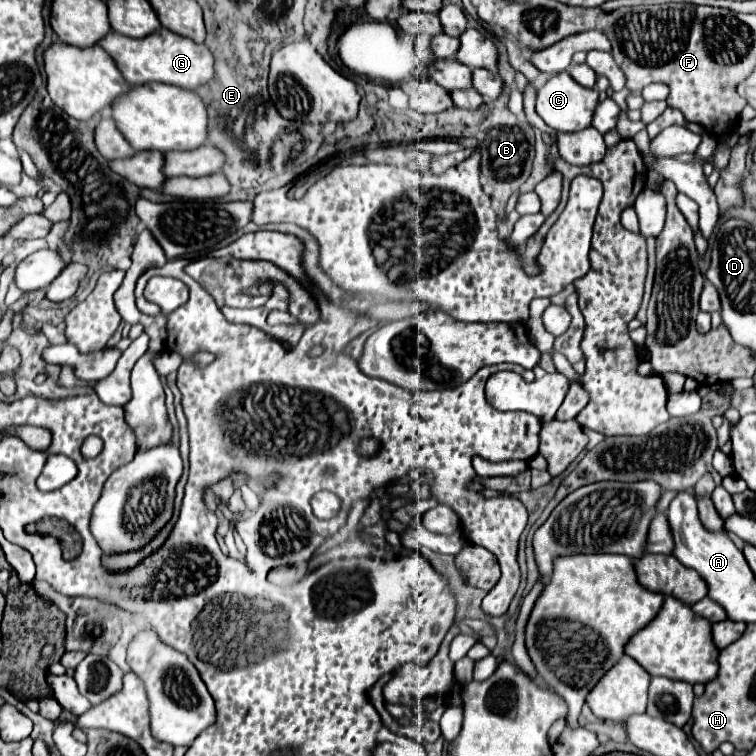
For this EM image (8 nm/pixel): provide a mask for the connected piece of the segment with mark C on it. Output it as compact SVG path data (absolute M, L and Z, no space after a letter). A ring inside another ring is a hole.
M566 71L552 75L542 87L536 91L536 113L544 119L548 127L554 131L580 131L584 127L590 127L594 109L598 105L598 91L596 89L586 89L578 85Z

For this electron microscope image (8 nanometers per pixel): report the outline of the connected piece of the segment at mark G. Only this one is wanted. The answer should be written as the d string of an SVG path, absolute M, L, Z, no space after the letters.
M160 27L156 35L148 35L148 39L128 39L126 35L112 31L112 35L100 39L98 45L104 47L112 59L116 59L116 67L120 67L120 73L124 73L124 79L130 85L160 81L184 89L196 89L208 83L214 75L214 57L206 45L194 43L192 39L180 37L164 27Z

